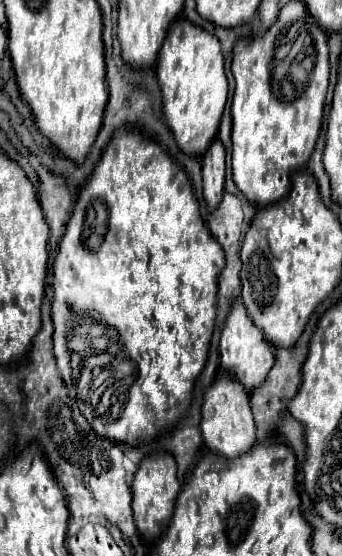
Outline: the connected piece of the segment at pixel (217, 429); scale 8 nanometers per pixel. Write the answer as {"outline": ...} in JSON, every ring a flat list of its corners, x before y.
{"outline":[[224,373,216,377,212,387,208,387,204,393,200,429,204,435,204,443,212,451,228,459,234,459,236,455,246,453,256,443,256,425,254,425,254,417,250,411,250,393,242,389,240,381,234,381,234,377,224,375]]}

